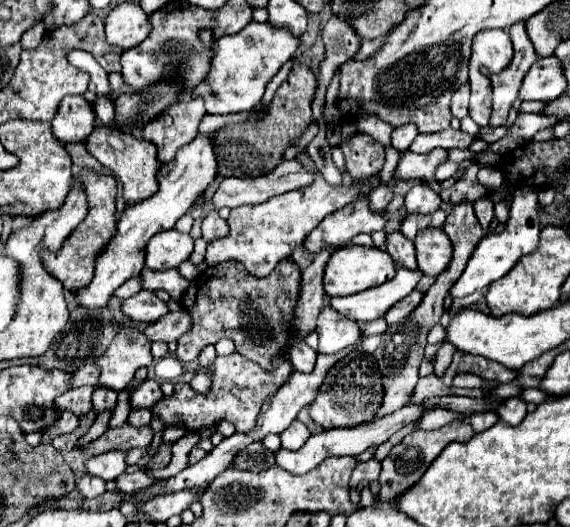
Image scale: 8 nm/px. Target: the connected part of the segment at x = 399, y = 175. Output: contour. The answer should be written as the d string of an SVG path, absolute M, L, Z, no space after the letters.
M436 148L428 154L414 154L410 150L400 154L400 162L392 174L394 180L430 180L434 190L438 188L434 180L434 170L448 158L446 150Z

